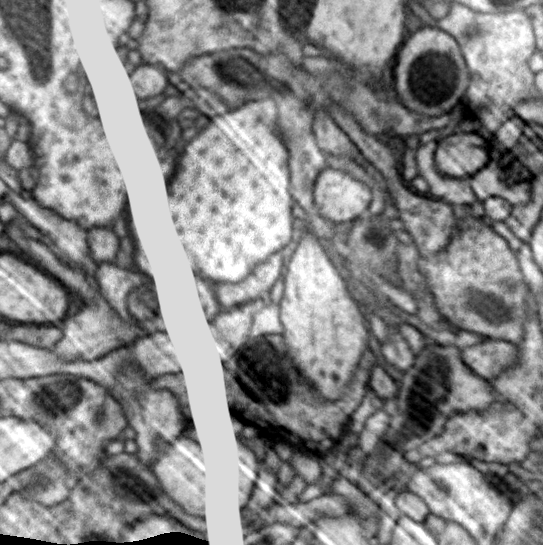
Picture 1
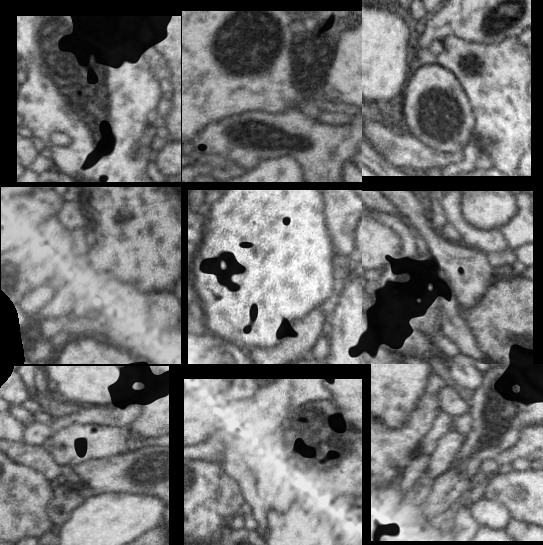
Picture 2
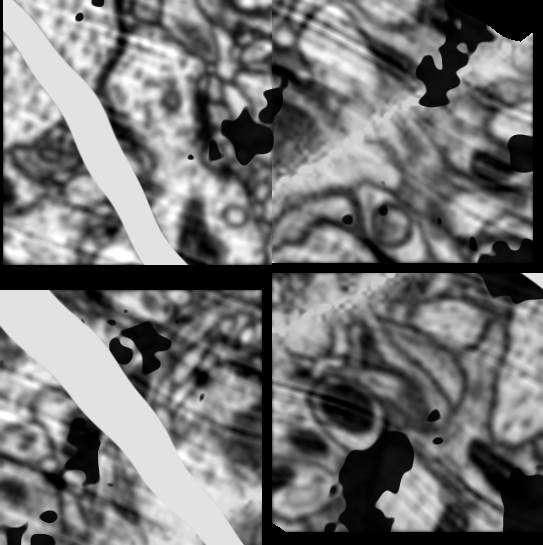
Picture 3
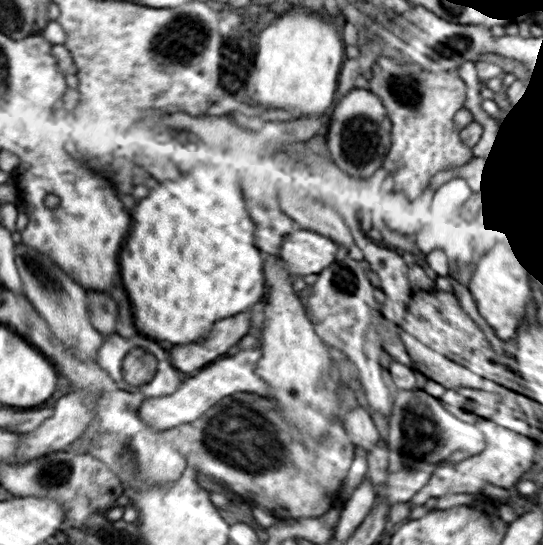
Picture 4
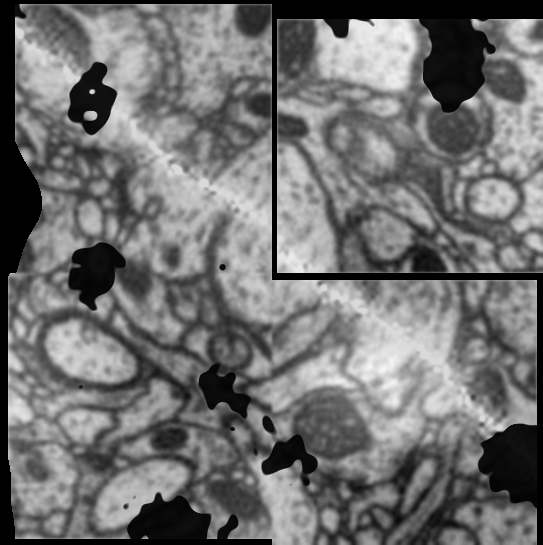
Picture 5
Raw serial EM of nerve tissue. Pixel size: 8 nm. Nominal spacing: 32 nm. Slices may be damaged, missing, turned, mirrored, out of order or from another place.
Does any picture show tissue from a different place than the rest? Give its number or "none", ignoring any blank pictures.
none

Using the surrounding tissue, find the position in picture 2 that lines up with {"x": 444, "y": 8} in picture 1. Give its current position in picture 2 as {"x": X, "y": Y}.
{"x": 441, "y": 43}

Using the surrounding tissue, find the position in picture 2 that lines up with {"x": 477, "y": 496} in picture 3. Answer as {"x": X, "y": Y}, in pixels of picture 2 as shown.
{"x": 285, "y": 109}

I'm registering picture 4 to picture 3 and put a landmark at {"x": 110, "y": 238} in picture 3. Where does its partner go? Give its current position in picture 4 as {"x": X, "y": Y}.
{"x": 51, "y": 108}

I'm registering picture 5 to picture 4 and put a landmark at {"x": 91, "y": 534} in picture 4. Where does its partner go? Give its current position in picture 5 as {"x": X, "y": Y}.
{"x": 216, "y": 491}

